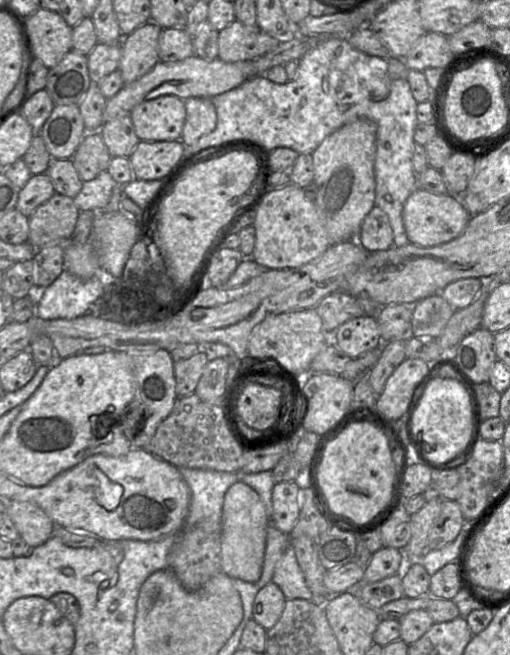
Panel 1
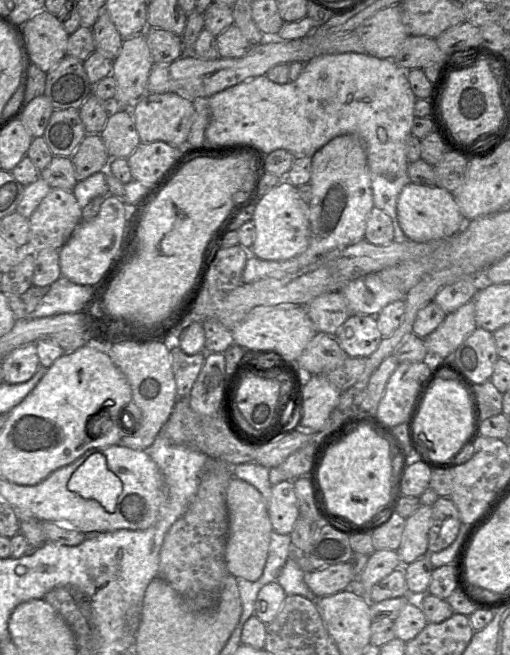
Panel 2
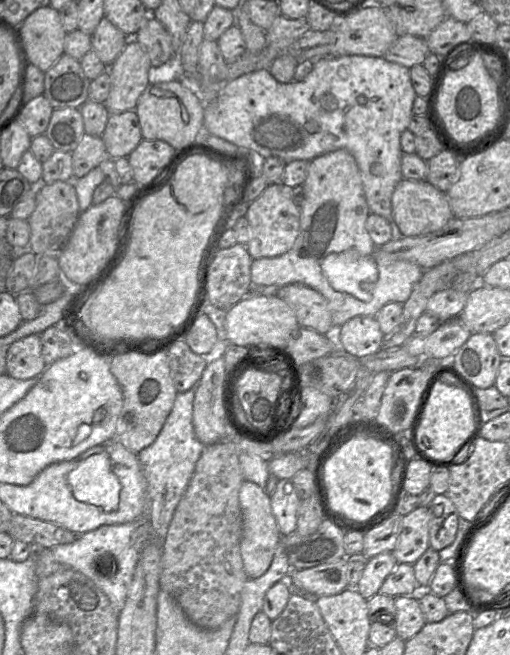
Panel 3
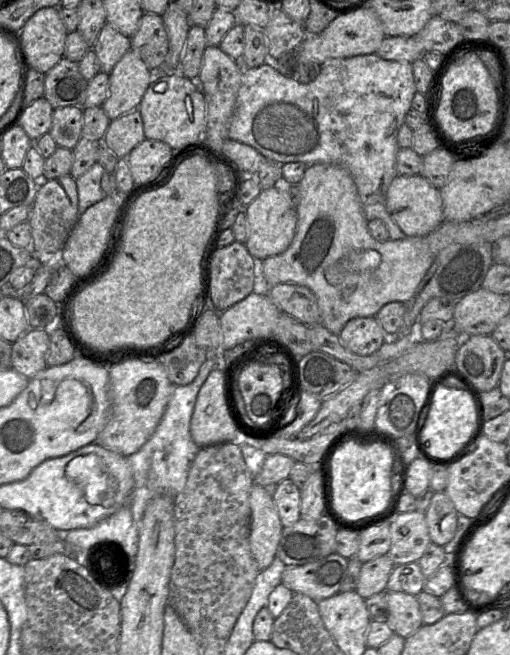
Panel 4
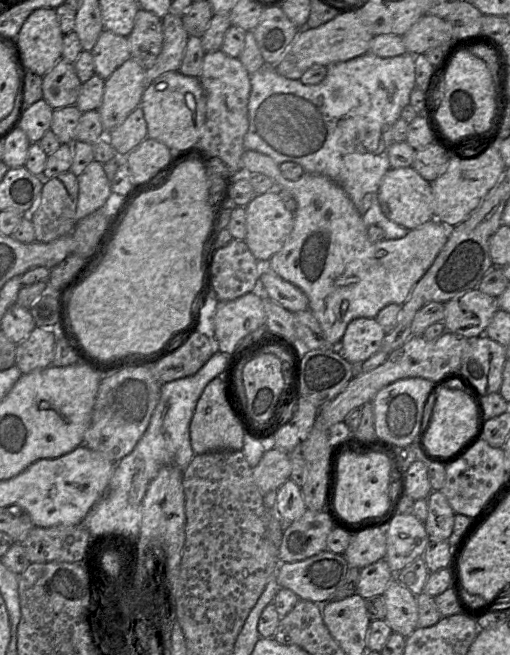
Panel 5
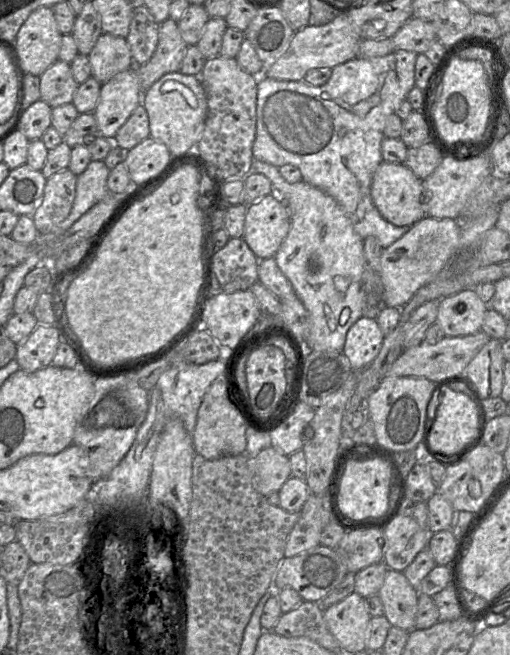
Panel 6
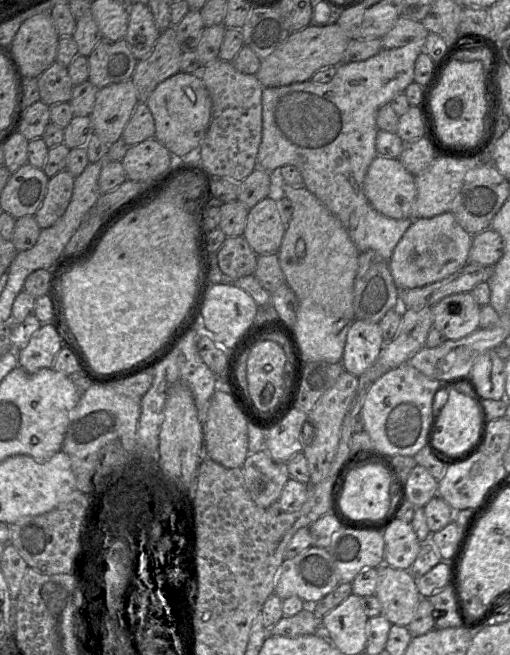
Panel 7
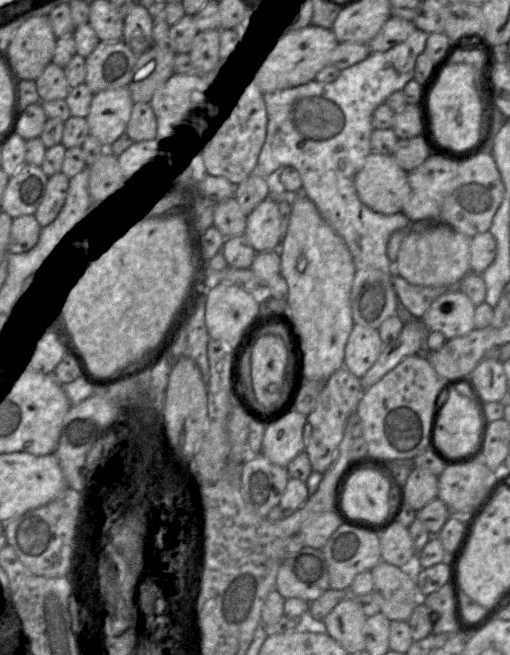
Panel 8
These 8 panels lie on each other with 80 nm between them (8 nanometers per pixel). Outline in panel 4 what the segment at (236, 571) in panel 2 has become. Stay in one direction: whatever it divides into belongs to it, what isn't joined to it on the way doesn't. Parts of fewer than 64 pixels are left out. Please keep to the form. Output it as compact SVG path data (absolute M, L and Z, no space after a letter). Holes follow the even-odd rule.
M253 484L249 504L251 509L250 551L262 571L267 569L277 556L284 527L272 496L265 491L264 486Z

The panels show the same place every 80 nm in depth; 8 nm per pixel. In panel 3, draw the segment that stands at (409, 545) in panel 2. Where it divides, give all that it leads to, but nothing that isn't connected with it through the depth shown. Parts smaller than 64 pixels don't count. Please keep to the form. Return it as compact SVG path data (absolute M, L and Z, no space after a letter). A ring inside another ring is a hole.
M417 507L402 517L398 542L391 552L399 564L414 565L429 546L430 509Z

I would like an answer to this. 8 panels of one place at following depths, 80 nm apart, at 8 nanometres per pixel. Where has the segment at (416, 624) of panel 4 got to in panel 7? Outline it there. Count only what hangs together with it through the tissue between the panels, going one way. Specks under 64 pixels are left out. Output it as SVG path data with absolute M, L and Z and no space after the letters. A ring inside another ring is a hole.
M382 564L378 567L375 595L382 607L381 615L393 625L407 627L413 620L421 594L416 577L409 571Z

